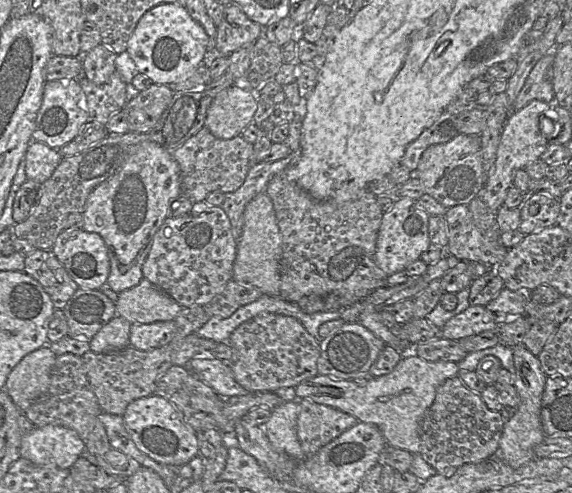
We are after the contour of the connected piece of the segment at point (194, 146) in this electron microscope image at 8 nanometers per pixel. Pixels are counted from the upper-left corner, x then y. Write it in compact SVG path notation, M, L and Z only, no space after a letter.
M205 126L172 152L179 165L181 195L192 202L201 202L214 191L223 193L237 190L245 181L251 167L253 144L237 135L230 139L215 137Z

